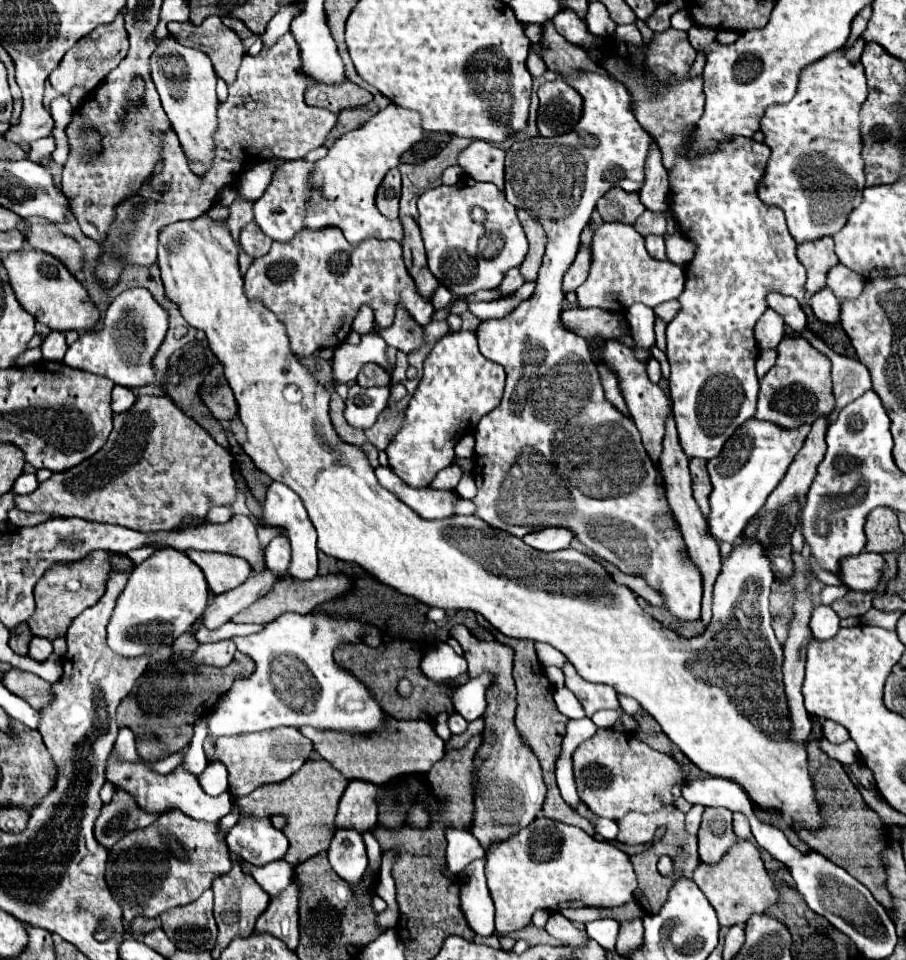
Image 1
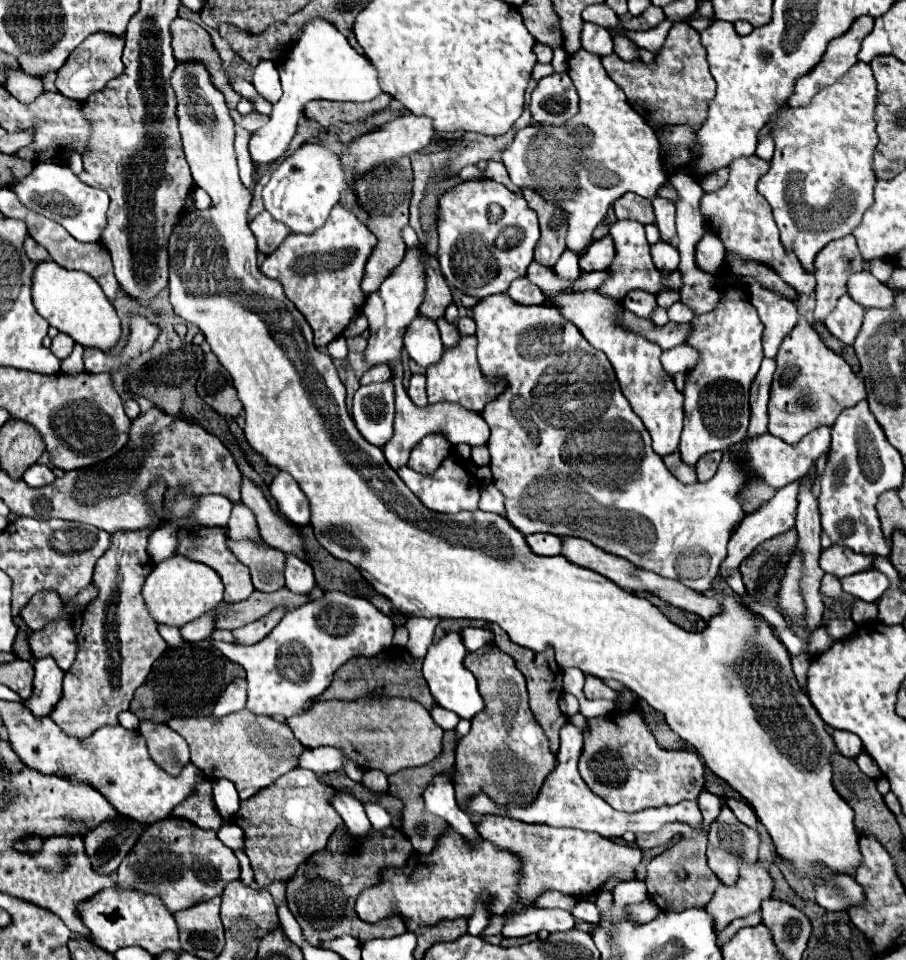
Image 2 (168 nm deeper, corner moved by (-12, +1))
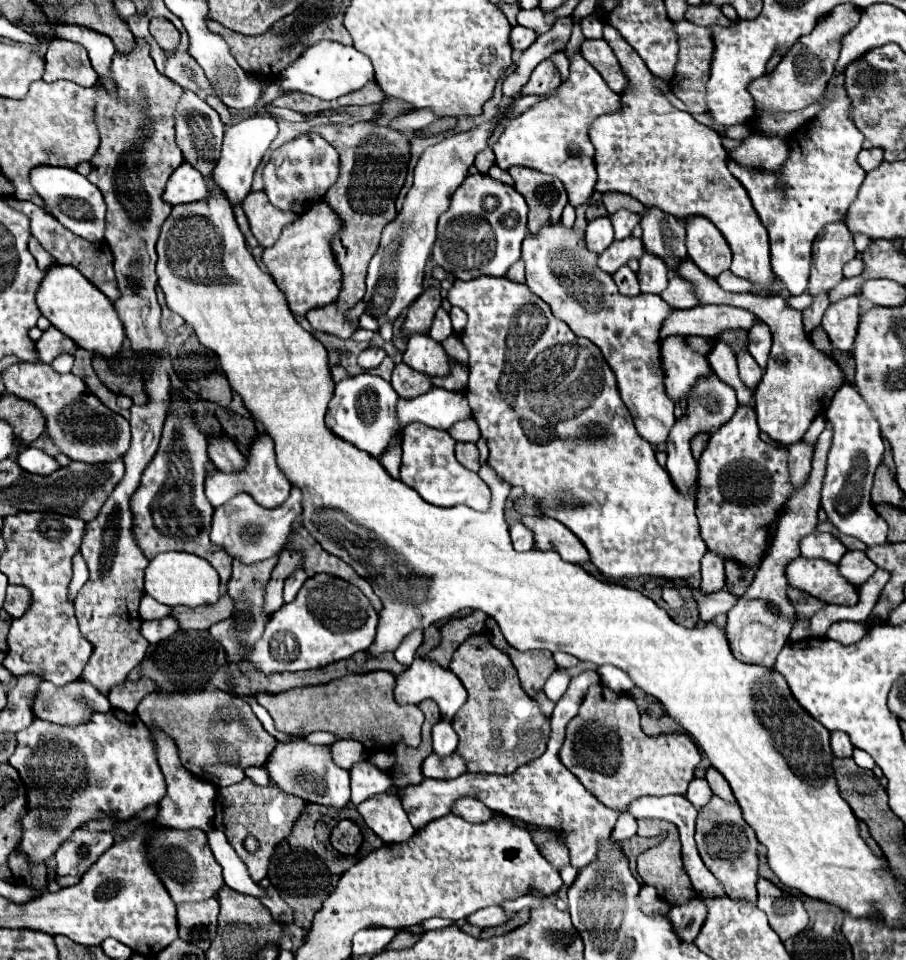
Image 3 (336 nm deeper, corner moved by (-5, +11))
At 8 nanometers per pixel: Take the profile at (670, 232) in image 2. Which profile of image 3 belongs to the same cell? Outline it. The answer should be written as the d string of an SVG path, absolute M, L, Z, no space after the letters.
M651 208L641 220L641 228L643 248L661 258L667 264L669 274L675 276L679 264L687 258L683 224L673 216L665 216L665 212Z

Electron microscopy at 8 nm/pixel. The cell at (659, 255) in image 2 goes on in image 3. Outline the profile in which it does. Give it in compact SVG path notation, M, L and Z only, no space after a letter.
M645 252L643 258L639 260L637 280L639 280L641 292L661 294L667 288L667 282L669 282L667 268L665 268L665 264L661 264L661 260L653 260L653 256L649 256Z

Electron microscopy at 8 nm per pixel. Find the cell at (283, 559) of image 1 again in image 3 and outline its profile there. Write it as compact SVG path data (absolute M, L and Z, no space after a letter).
M297 570L295 574L291 574L287 580L285 580L285 590L283 590L283 600L285 602L291 602L295 600L299 588L303 586L303 582L307 580L307 574L303 570Z

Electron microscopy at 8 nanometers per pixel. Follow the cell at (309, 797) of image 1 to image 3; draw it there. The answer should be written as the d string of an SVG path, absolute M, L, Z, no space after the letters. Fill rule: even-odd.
M245 778L239 784L225 786L225 788L217 790L213 828L225 832L229 844L235 848L235 852L247 864L251 878L255 882L259 882L267 876L269 856L273 854L275 844L279 844L285 836L289 836L289 828L293 826L293 820L297 820L297 816L301 814L303 806L305 806L305 802L301 798L281 792L275 784L257 788L257 786L253 786L253 782L249 778ZM247 834L253 834L259 840L259 850L253 854L243 848L243 840Z

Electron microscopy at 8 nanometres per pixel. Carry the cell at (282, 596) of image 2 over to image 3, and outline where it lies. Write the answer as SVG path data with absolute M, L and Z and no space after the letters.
M225 594L217 604L211 604L211 606L201 606L201 608L173 606L171 608L171 616L179 622L181 630L207 630L213 624L229 618L231 612L233 612L233 602Z

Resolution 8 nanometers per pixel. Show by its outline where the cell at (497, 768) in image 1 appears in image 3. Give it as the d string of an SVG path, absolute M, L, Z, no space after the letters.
M475 634L457 648L449 668L467 690L467 702L453 718L453 728L459 734L457 754L467 760L467 772L511 774L545 752L551 732L549 718L525 694L505 652L497 650L483 634Z

